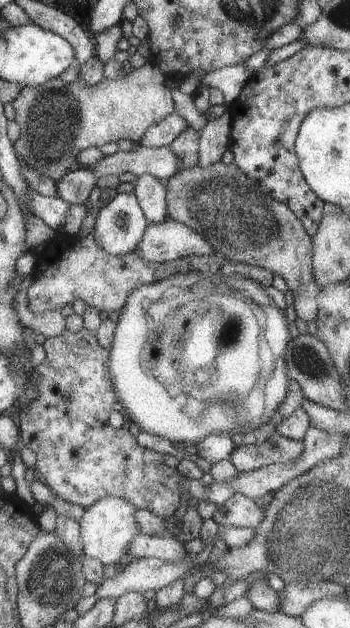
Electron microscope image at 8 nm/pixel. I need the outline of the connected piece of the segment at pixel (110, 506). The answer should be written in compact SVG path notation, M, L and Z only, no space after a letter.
M117 496L104 497L85 509L79 523L87 556L99 560L103 565L114 565L123 556L128 556L127 548L131 547L131 540L141 533L134 517L136 510L131 501Z

